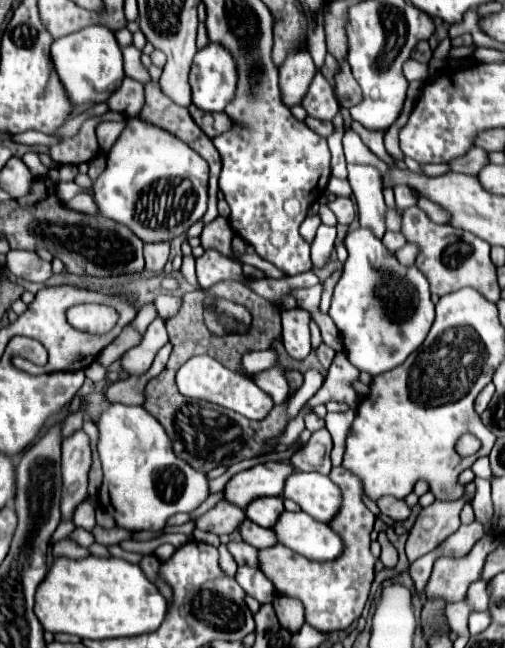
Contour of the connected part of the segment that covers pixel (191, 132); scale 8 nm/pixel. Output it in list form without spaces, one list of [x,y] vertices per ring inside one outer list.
[[[146,83],[146,85],[144,85],[144,93],[146,93],[146,103],[144,103],[144,107],[142,107],[138,119],[142,119],[142,121],[146,121],[146,123],[150,123],[150,125],[154,125],[154,127],[160,127],[160,129],[164,129],[164,131],[176,135],[176,137],[182,139],[186,145],[190,145],[198,155],[202,155],[202,157],[206,159],[206,163],[212,167],[212,175],[210,175],[210,181],[208,181],[208,211],[206,211],[206,215],[202,217],[202,223],[208,225],[210,221],[214,221],[214,219],[218,217],[218,209],[216,209],[216,201],[218,201],[218,199],[216,199],[216,193],[218,193],[218,175],[220,175],[220,155],[218,155],[216,147],[212,145],[210,137],[202,135],[200,127],[196,127],[196,123],[192,121],[188,109],[176,107],[176,105],[160,91],[158,83]]]

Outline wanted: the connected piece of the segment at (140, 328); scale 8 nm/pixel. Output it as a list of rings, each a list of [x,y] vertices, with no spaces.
[[[148,303],[148,305],[144,305],[144,307],[138,311],[136,319],[134,319],[130,325],[132,325],[138,333],[144,333],[146,327],[148,327],[154,319],[156,319],[156,307],[154,307],[154,303]]]

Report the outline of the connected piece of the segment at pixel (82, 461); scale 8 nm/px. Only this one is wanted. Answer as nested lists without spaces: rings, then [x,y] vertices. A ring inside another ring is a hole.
[[[76,431],[62,443],[62,521],[72,521],[76,507],[88,497],[88,469],[92,465],[90,445],[84,431]]]

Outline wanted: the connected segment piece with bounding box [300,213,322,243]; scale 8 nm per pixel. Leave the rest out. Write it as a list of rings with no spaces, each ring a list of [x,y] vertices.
[[[318,213],[304,219],[304,223],[302,223],[302,227],[300,227],[300,233],[302,233],[302,237],[304,237],[308,243],[312,243],[312,239],[314,239],[316,229],[320,227],[320,223],[322,223],[322,221],[320,221],[320,215],[318,215]]]

